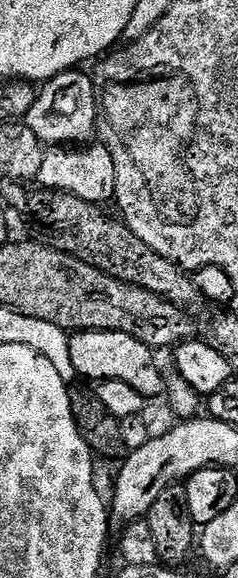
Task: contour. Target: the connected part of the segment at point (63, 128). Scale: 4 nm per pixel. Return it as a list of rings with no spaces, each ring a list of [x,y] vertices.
[[[82,69],[62,71],[37,88],[35,104],[28,110],[24,122],[43,145],[82,145],[93,131],[95,134],[100,123],[100,92],[93,74],[84,72]]]

